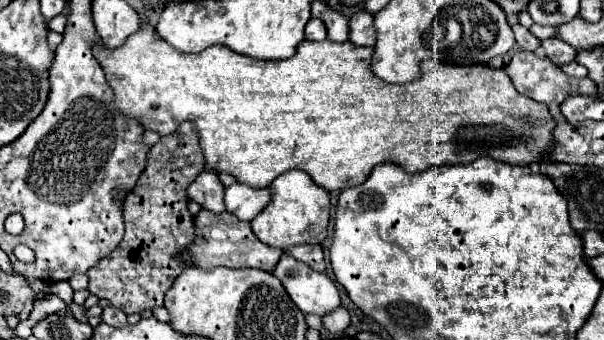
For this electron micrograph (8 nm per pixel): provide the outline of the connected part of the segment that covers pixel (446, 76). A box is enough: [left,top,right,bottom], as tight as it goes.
[93,24,557,192]

